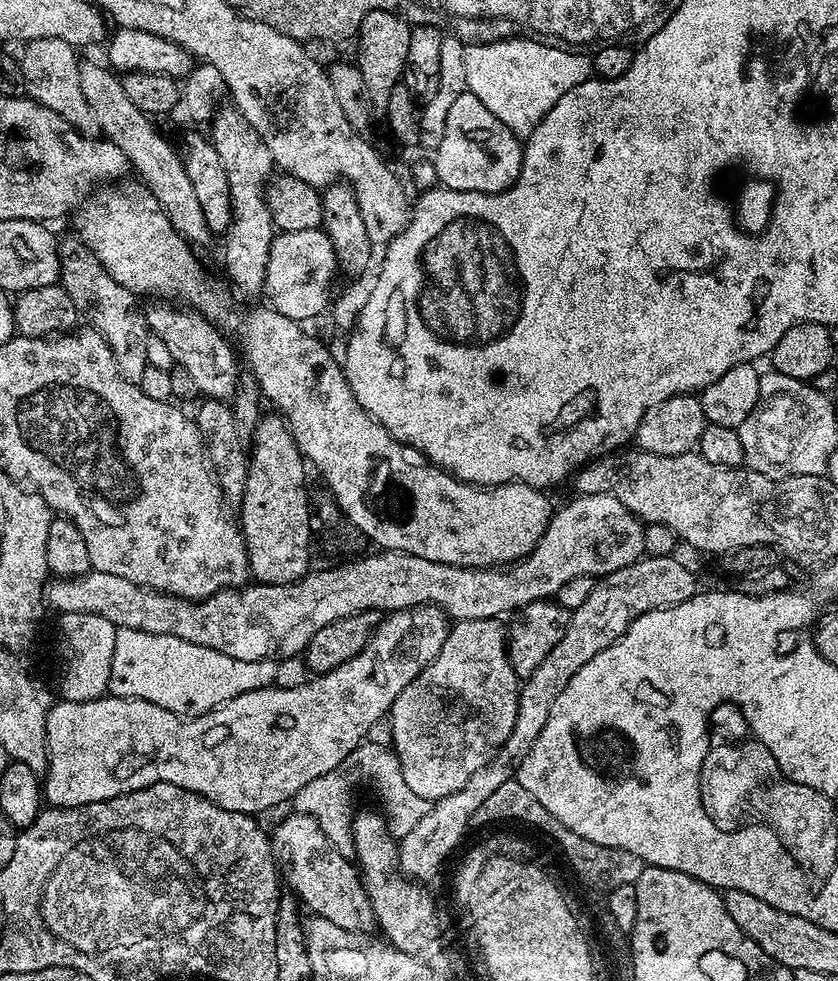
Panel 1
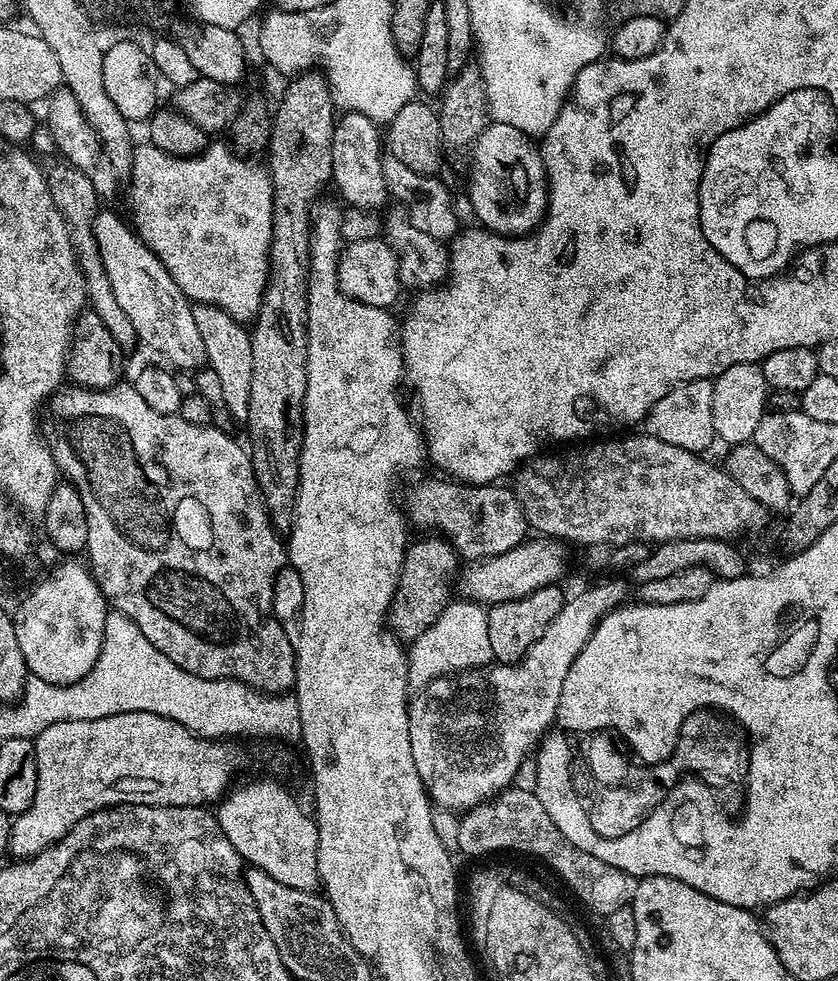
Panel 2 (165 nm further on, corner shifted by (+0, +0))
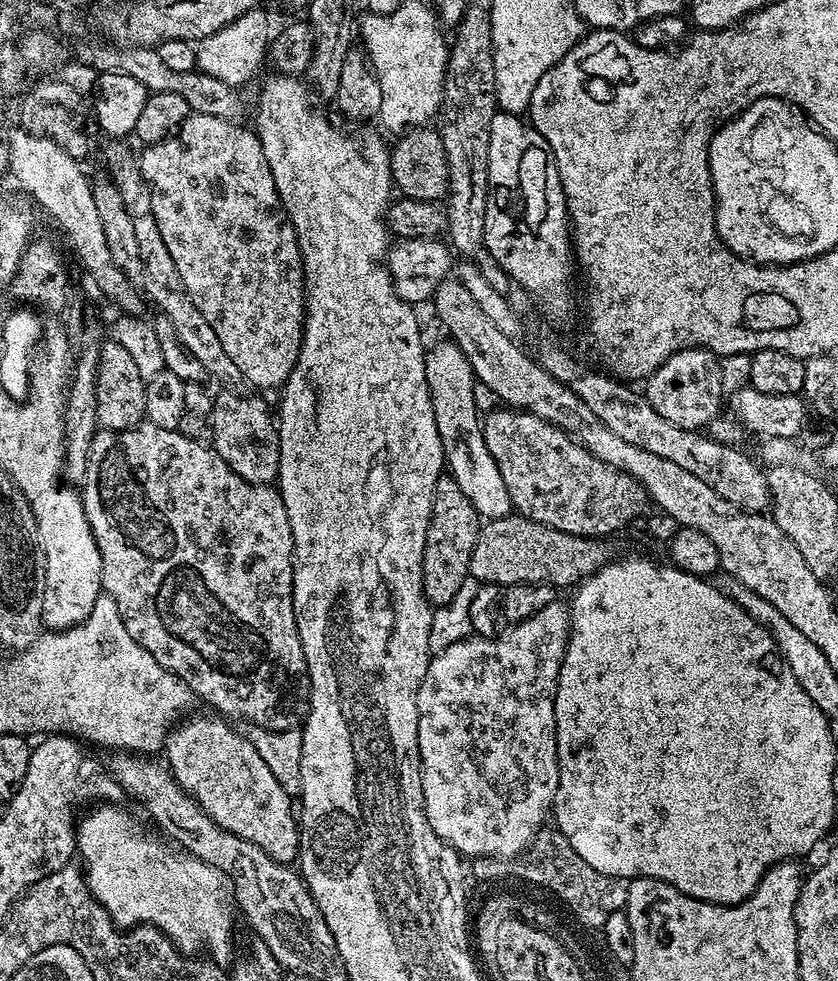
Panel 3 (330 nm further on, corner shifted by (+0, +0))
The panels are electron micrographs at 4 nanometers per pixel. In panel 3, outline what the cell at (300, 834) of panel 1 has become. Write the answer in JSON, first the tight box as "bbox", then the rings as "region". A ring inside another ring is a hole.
{"bbox":[162,716,300,866],"region":[[[212,716],[185,719],[168,733],[162,752],[168,755],[166,763],[172,771],[172,777],[196,799],[206,815],[222,826],[222,830],[238,838],[246,838],[246,842],[254,842],[254,846],[258,846],[270,859],[285,866],[291,865],[300,855],[300,829],[293,797],[288,796],[286,790],[282,790],[278,778],[270,774],[270,766],[262,762],[262,754],[258,754],[251,739],[247,735],[239,736],[227,719]]]}

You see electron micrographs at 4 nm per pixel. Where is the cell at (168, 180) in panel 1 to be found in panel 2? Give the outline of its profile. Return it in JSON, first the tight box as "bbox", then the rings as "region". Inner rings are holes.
{"bbox":[193,304,254,421],"region":[[[196,304],[193,307],[194,323],[198,325],[198,335],[202,346],[206,346],[206,364],[218,374],[222,384],[222,402],[233,421],[247,421],[250,410],[250,374],[254,370],[252,338],[247,327],[230,314],[213,304]]]}

